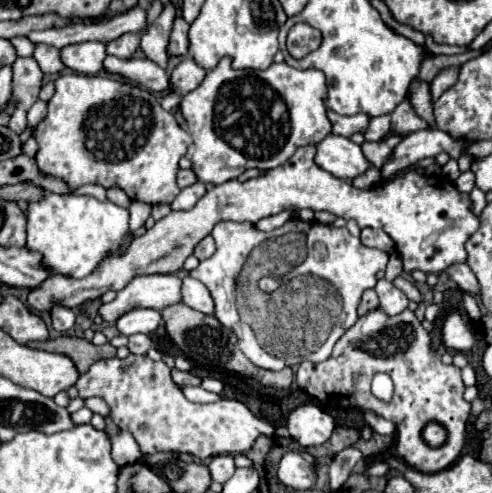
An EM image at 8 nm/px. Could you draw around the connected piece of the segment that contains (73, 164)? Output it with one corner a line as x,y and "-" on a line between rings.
76,72
58,76
54,86
56,92
48,102
48,114
34,132
34,138
40,146
36,164
42,174
62,180
70,192
84,184
100,184
104,188
118,186
128,194
130,200
146,202
150,206
170,204
178,196
178,162
186,154
192,138
186,130
180,128
170,112
162,110
160,102
150,90
126,80
112,80
106,76
88,76

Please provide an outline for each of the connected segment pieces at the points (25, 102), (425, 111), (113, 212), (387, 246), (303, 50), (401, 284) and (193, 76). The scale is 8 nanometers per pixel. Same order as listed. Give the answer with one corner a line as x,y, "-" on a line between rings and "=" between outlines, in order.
18,58
12,64
14,70
14,84
12,84
12,102
14,112
10,116
8,128
20,134
26,128
26,112
38,100
38,92
42,88
42,70
38,62
30,58
=
414,78
410,88
408,88
408,100
414,106
414,110
418,112
420,118
424,118
426,122
430,122
434,128
434,120
432,120
432,94
430,94
430,82
424,82
420,78
=
44,190
44,198
28,204
28,240
26,248
42,254
42,264
50,274
62,274
70,278
88,276
110,252
118,250
128,232
128,210
100,202
92,196
78,194
54,194
=
364,228
360,240
370,248
380,248
388,254
394,252
394,240
386,232
380,232
380,230
374,230
374,228
=
296,24
288,34
288,52
294,58
304,58
308,52
320,46
320,32
308,24
=
398,276
396,280
394,280
394,286
396,288
400,288
406,296
408,296
408,300
414,300
414,302
420,302
420,290
406,278
406,276
=
186,56
170,74
170,84
178,94
188,94
190,90
194,90
200,80
204,80
206,70
200,68
190,56

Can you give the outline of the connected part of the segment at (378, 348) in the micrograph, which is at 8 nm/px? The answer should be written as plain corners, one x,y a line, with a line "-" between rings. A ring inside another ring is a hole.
378,308
358,318
358,322
336,342
334,352
326,362
302,362
296,372
296,382
322,404
370,408
386,420
392,420
396,424
398,456
420,472
438,472
460,456
470,402
464,400
466,386
460,368
454,364
444,366
430,344
430,334
412,310
388,316
-
376,372
386,372
394,380
394,396
390,402
378,400
370,392
370,382
-
428,422
438,422
448,432
448,440
440,448
430,448
422,442
422,430

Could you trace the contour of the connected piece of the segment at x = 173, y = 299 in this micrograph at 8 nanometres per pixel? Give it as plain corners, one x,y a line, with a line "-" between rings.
176,274
136,276
130,280
126,288
118,292
118,296
112,302
102,304
98,308
98,314
102,316
104,322
112,324
120,316
136,308
162,310
166,306
180,302
180,286
182,286
182,280

